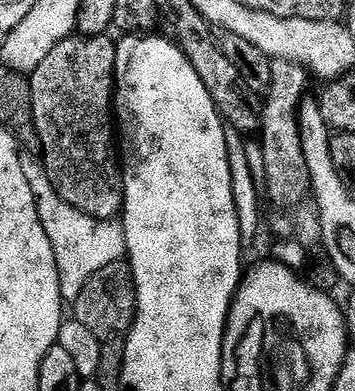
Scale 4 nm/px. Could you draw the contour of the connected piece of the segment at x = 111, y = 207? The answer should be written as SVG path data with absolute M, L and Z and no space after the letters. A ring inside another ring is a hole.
M106 34L62 40L29 76L31 119L35 122L38 147L43 147L43 170L63 201L98 220L114 220L123 211L123 169L117 159L117 136L113 131L116 41L110 38ZM61 70L63 94L75 92L75 104L105 104L103 112L99 108L87 108L83 114L73 112L73 118L81 118L73 120L73 140L69 140L71 136L61 136Z

